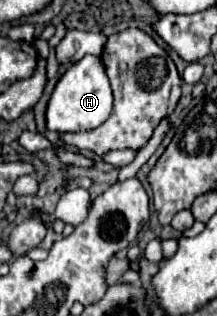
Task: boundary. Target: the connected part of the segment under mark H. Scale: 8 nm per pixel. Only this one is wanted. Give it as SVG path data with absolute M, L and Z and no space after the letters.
M84 56L56 84L46 110L46 126L56 132L86 132L108 120L112 112L112 88L100 56Z

